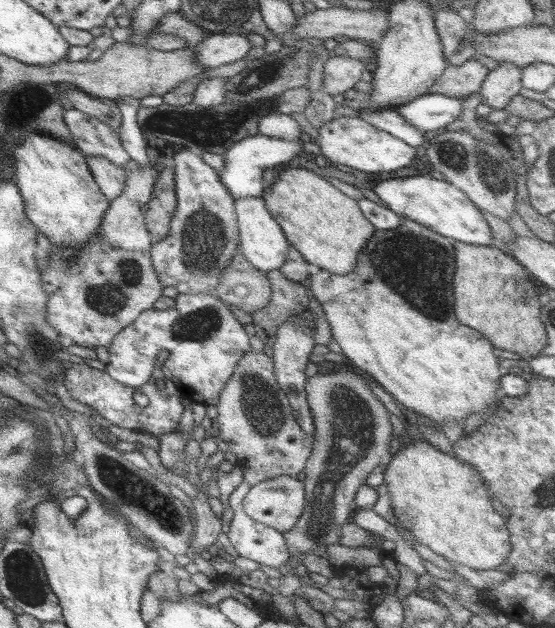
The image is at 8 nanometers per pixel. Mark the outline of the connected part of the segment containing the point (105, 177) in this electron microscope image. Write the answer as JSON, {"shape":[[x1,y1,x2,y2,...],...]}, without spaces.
{"shape":[[89,157,87,158,87,164,91,169,94,181,105,195,104,197,108,199,108,203,114,201,124,189,127,178,125,169,111,164,103,157]]}

